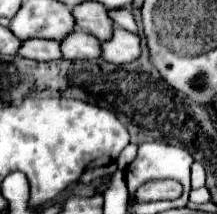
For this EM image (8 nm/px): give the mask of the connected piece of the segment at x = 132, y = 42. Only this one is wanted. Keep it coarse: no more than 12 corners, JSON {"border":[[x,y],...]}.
{"border":[[120,26],[102,42],[102,60],[124,64],[140,54],[140,38]]}

